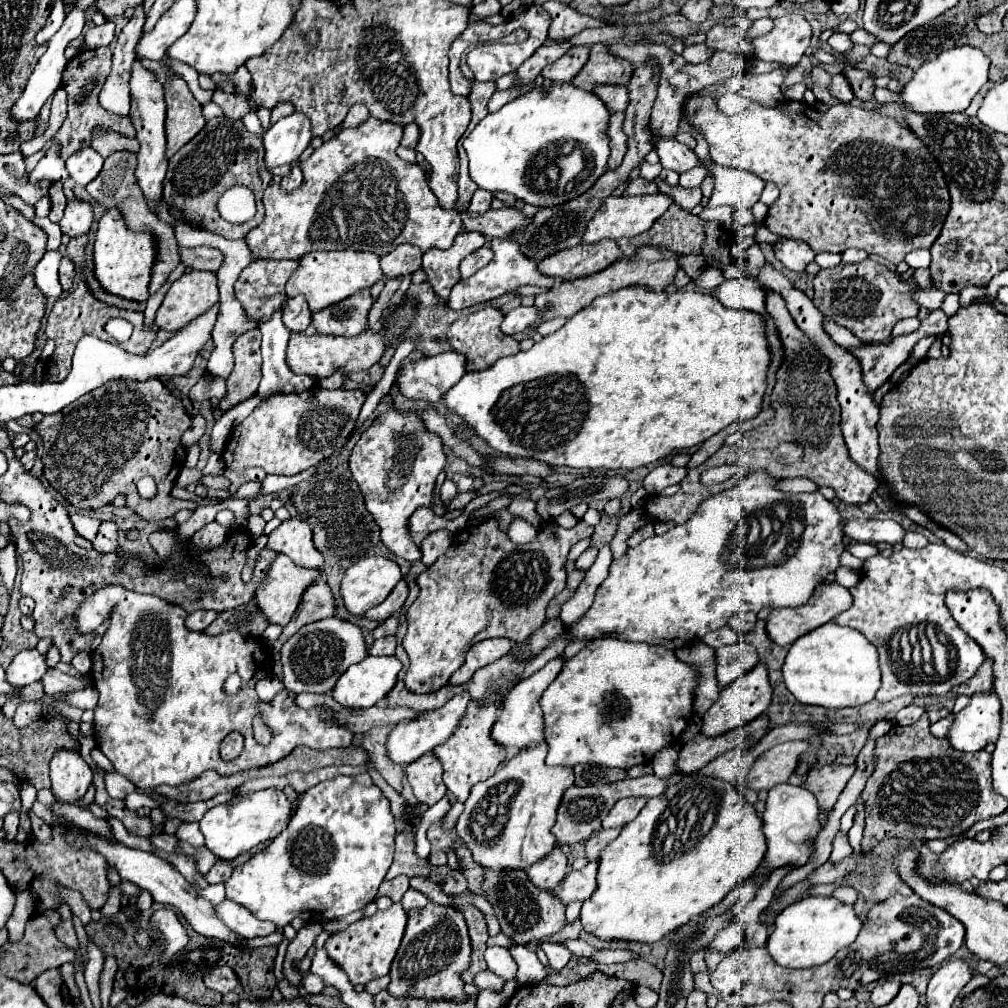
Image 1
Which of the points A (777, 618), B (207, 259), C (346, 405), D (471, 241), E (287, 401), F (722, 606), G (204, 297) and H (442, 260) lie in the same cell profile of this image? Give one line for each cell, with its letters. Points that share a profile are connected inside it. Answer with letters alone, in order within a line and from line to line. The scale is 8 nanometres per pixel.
A
B
C E
D H
F
G

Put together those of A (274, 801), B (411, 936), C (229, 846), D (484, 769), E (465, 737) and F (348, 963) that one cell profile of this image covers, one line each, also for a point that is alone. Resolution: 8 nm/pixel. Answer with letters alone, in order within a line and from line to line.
A C
B
D E
F

